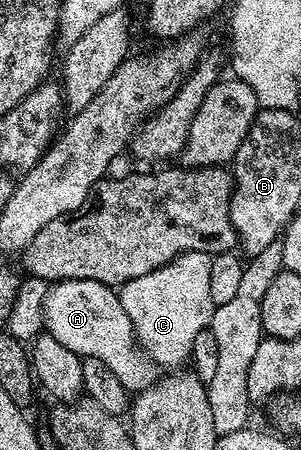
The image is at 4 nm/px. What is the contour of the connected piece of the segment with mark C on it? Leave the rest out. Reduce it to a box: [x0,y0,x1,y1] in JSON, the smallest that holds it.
[119,252,216,369]

